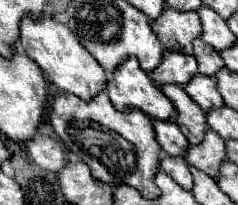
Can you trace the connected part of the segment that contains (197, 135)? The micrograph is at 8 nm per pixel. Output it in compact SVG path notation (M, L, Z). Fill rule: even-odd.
M163 85L161 91L171 99L171 103L177 109L177 125L183 131L183 135L187 137L187 141L191 145L199 145L205 137L207 131L207 113L203 109L199 109L199 105L195 105L195 101L191 101L191 97L187 97L187 93L183 91L183 87L179 85Z

